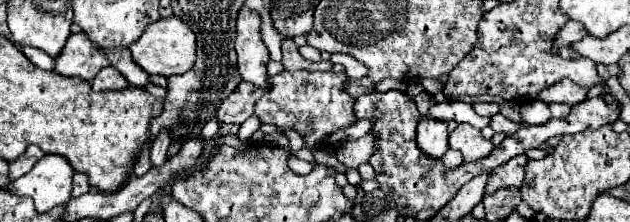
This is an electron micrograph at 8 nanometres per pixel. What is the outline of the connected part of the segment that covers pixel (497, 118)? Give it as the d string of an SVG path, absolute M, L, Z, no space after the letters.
M496 113L496 115L492 115L492 117L490 117L490 127L492 127L496 133L504 131L504 133L512 135L520 125L518 125L518 123L512 123L512 121L510 121L510 119L506 119L504 115Z

